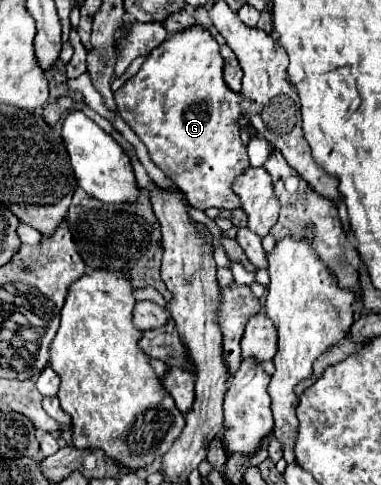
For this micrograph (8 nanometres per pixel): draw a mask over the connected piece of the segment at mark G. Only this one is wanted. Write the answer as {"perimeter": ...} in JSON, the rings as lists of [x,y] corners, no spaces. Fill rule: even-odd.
{"perimeter":[[[193,25],[185,31],[173,33],[145,59],[143,67],[135,77],[131,77],[115,93],[117,111],[123,121],[137,133],[137,137],[147,145],[153,163],[185,193],[189,205],[195,209],[237,209],[241,207],[239,197],[231,191],[231,183],[249,165],[247,149],[239,137],[239,117],[241,117],[241,95],[233,93],[223,81],[223,57],[219,53],[219,43],[213,39],[207,27]]]}

